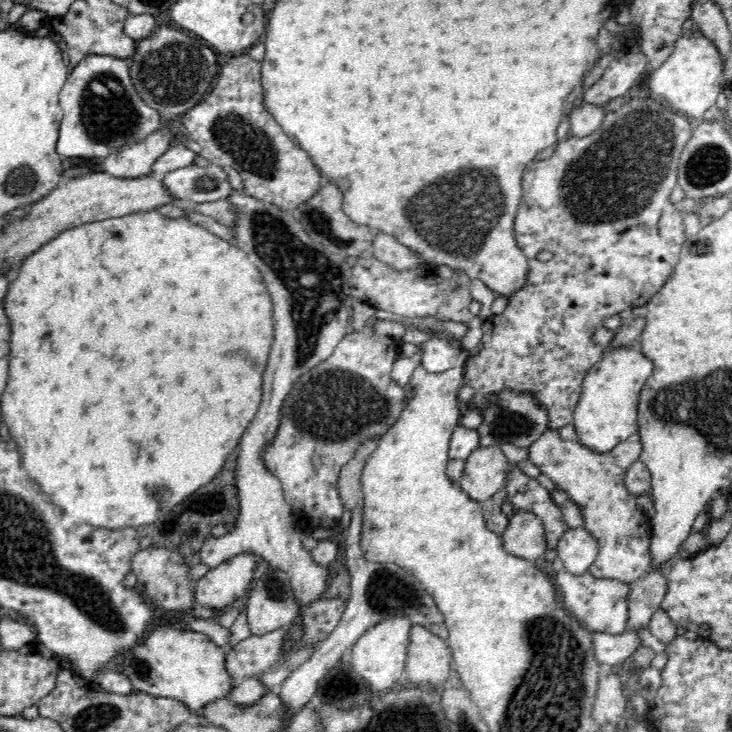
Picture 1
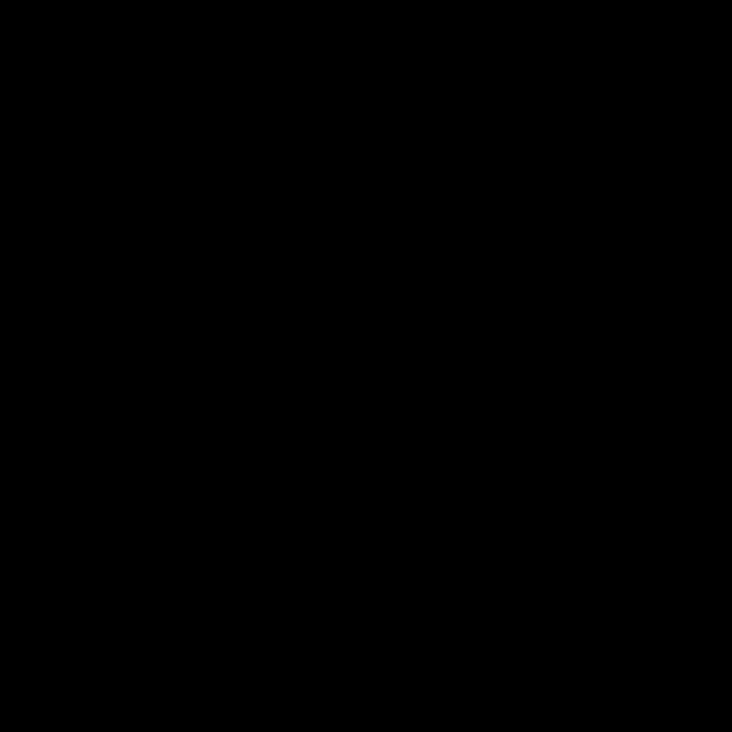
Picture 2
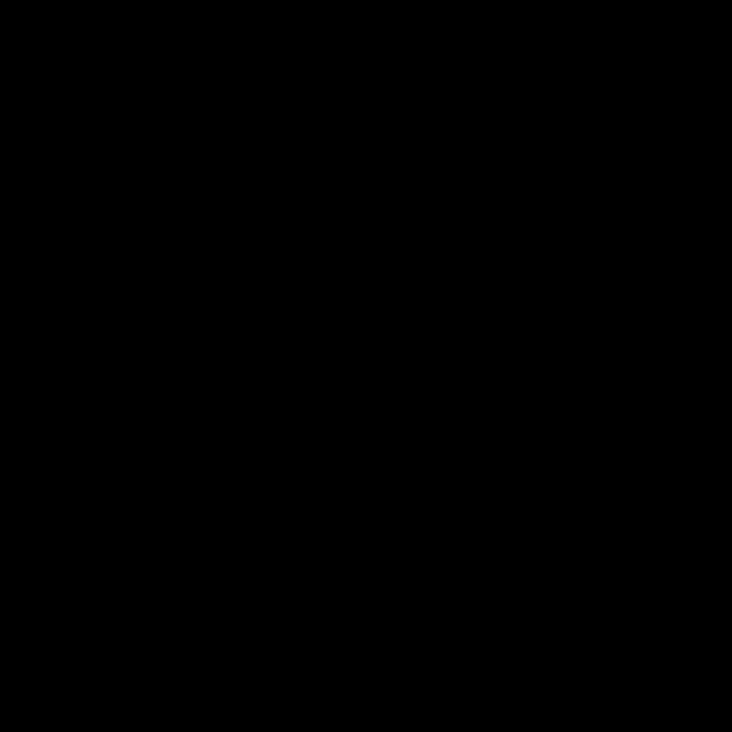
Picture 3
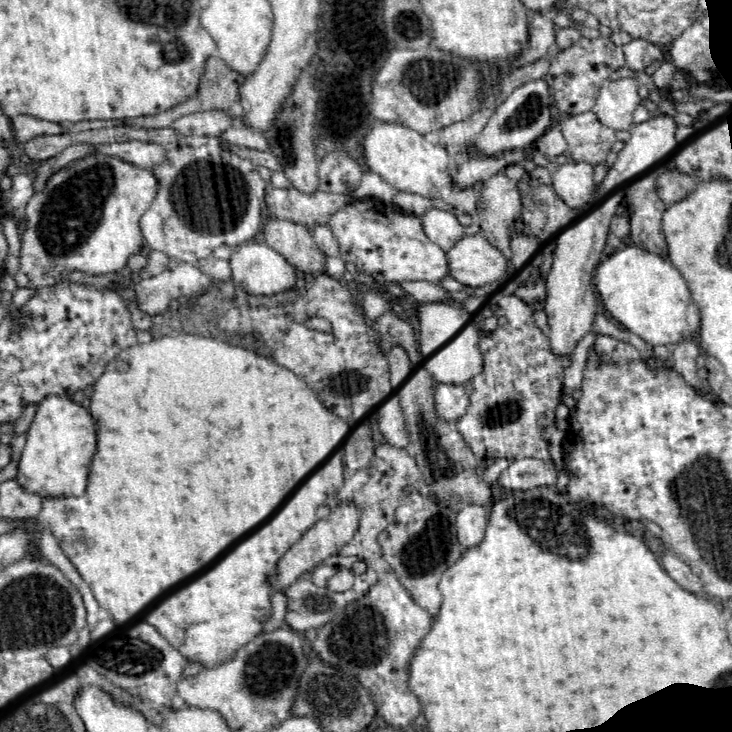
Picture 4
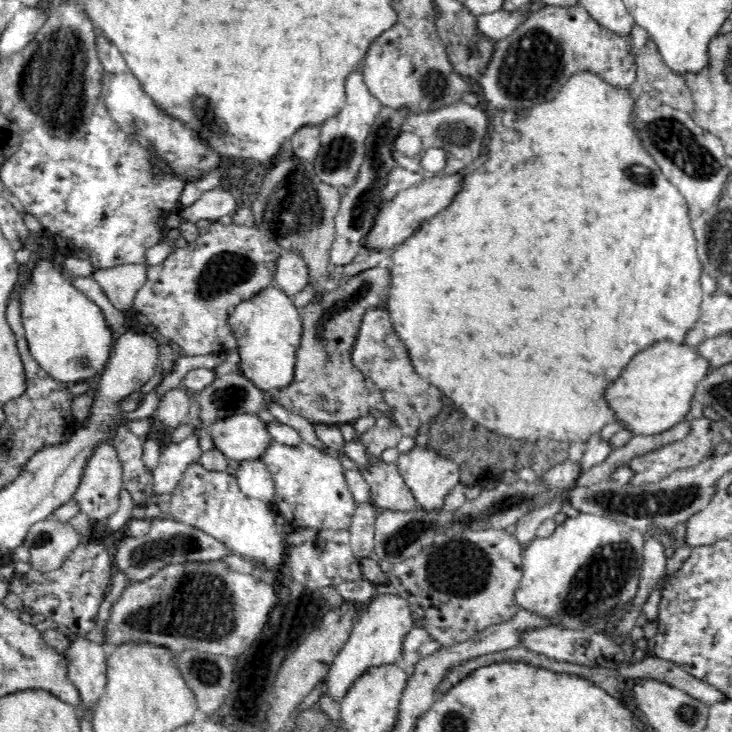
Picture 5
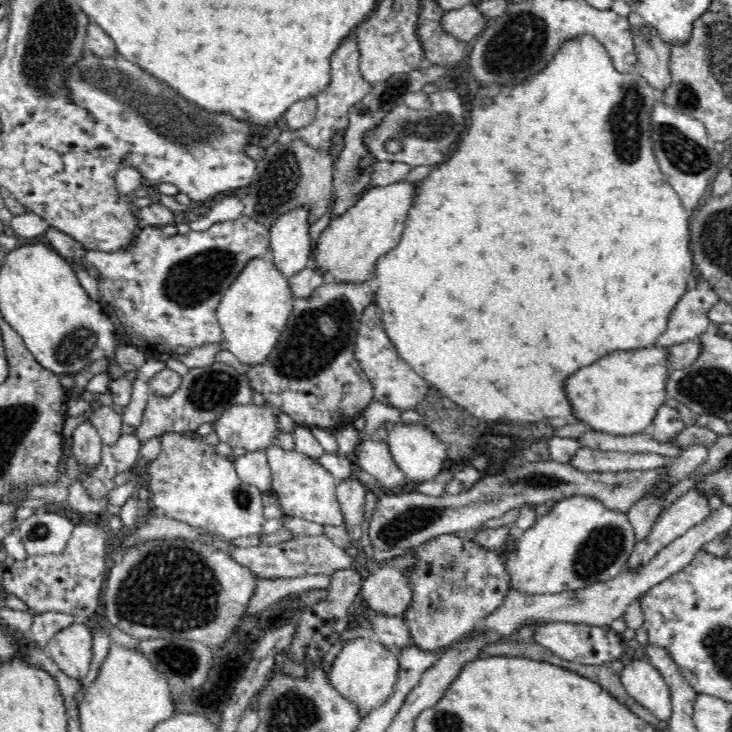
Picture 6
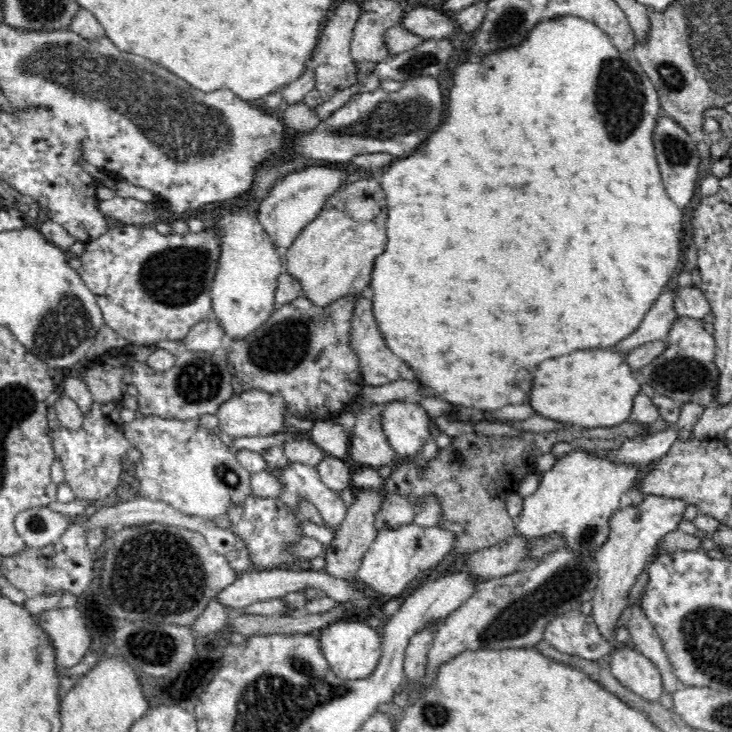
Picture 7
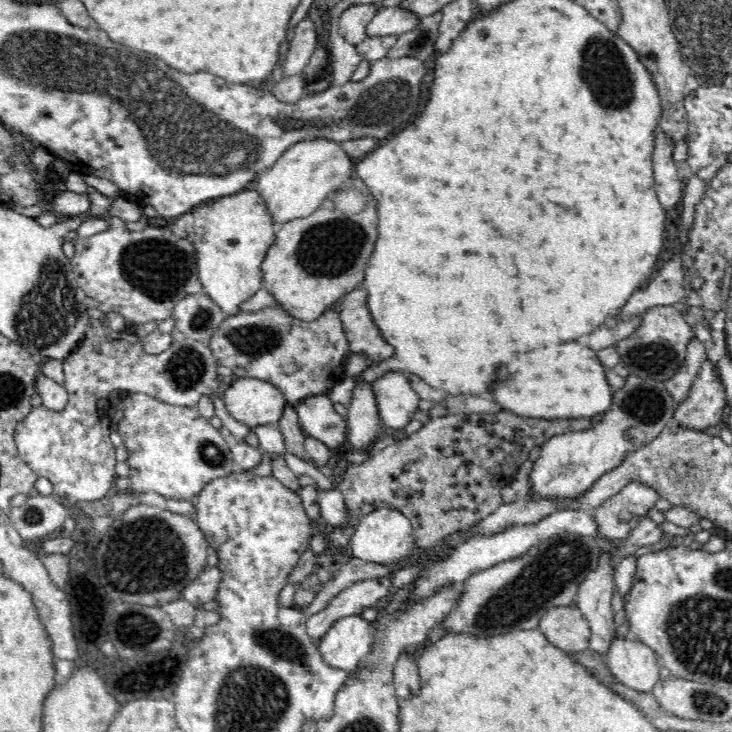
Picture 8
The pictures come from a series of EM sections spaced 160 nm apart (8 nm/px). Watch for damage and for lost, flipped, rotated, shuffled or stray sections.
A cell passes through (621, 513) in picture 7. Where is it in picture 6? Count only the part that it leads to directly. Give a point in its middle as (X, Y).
(690, 510)

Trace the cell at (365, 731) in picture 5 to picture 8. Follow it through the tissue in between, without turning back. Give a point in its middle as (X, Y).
(344, 645)

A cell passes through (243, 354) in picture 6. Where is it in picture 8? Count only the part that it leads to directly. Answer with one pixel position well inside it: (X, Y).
(231, 236)

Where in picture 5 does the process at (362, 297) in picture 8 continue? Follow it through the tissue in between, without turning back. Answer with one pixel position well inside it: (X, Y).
(411, 401)

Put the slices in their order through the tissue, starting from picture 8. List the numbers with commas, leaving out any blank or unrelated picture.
8, 7, 6, 5, 4, 1

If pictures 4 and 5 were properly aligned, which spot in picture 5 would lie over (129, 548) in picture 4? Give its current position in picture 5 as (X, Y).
(652, 275)

